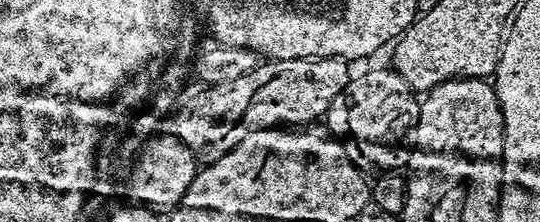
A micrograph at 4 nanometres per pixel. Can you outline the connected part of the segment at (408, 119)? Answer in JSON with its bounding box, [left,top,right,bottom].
[324,67,419,170]

